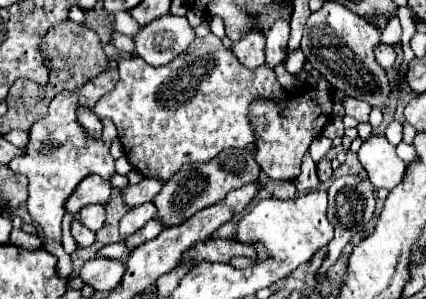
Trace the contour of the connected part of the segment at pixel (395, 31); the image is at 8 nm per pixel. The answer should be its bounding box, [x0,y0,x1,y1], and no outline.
[382,18,402,46]

